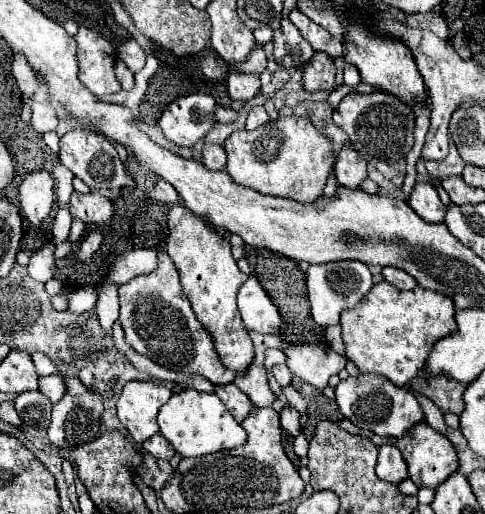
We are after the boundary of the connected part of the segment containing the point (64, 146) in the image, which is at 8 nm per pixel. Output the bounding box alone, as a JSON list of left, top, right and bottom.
[60,129,128,189]

